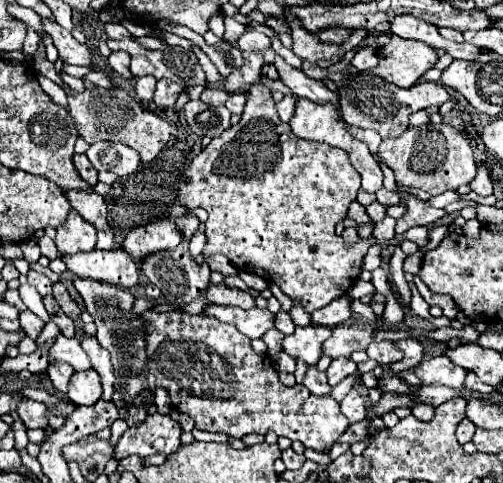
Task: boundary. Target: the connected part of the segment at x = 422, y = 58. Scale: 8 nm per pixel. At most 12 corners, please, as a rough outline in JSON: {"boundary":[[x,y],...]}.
{"boundary":[[391,35],[373,75],[411,87],[435,61],[429,45]]}

